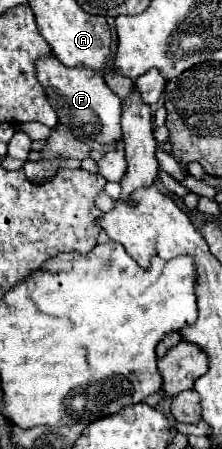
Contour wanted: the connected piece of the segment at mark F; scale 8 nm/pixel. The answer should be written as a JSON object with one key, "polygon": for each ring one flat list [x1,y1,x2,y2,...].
{"polygon":[[41,56,35,68,37,80,43,86,49,104,55,108,59,124,67,124,75,136,89,138,99,144,111,144,121,138,121,100,105,84,99,72,91,72,91,68,67,68,59,64,55,56]]}

